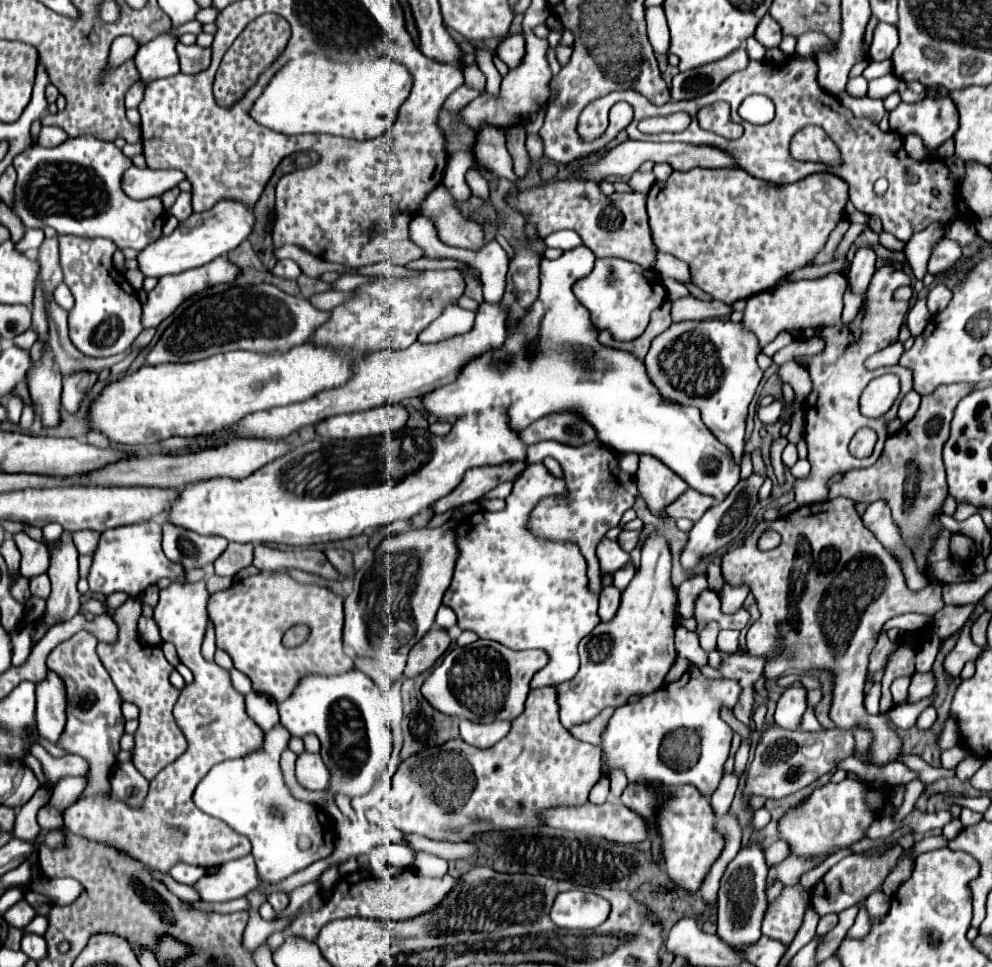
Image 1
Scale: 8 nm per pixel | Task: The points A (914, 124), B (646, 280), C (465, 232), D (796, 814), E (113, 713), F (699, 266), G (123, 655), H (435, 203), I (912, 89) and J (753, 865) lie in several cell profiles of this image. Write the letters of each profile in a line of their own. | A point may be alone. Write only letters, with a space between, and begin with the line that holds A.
A
B
C H
D
E
F
G
I
J

